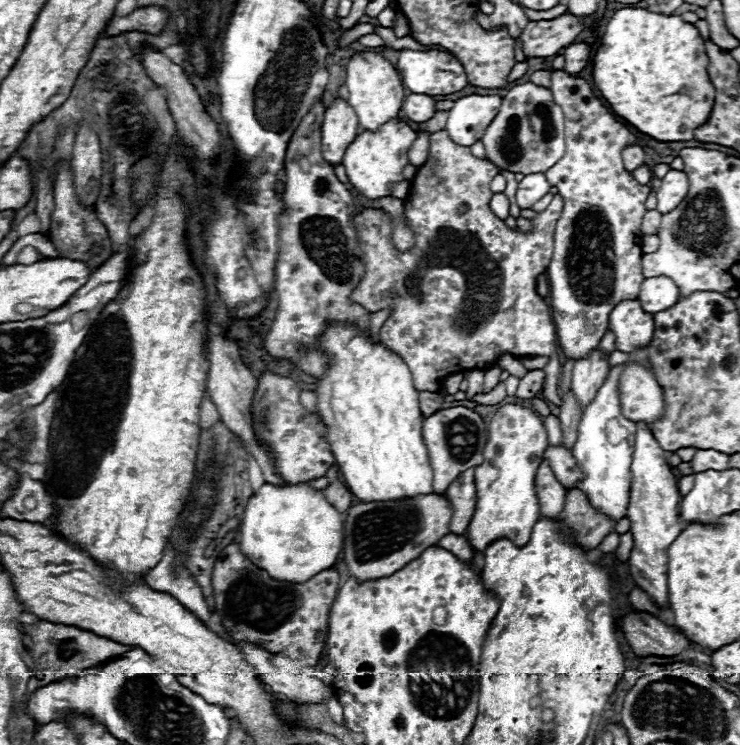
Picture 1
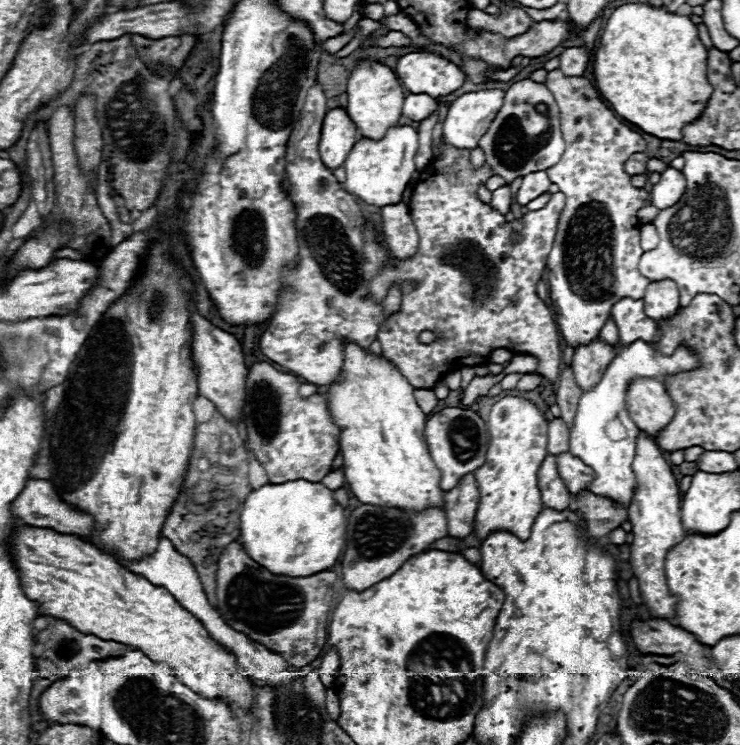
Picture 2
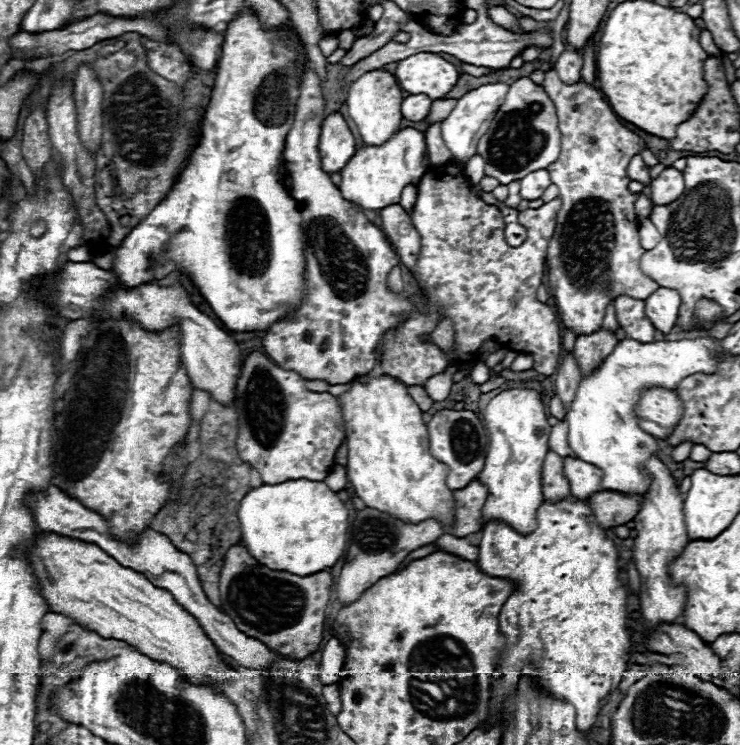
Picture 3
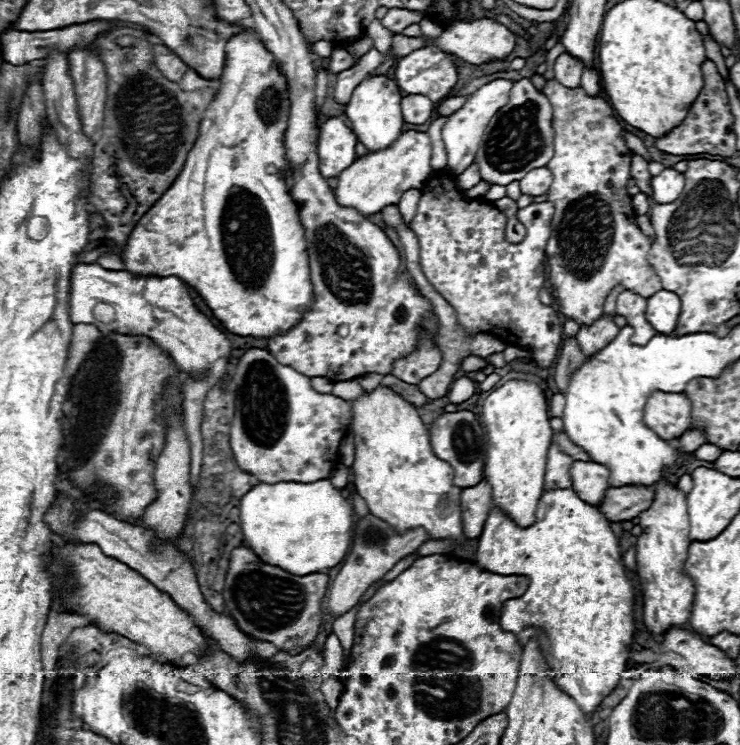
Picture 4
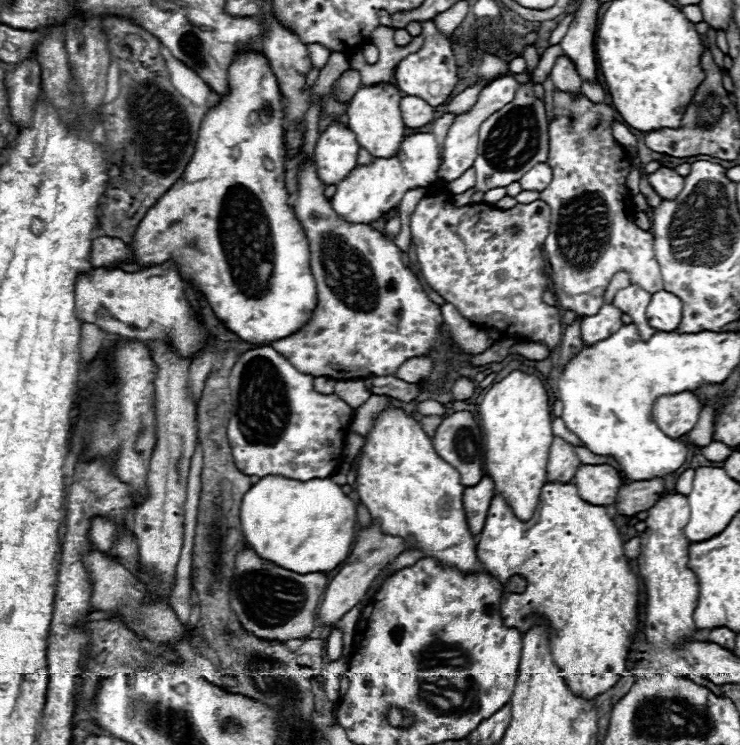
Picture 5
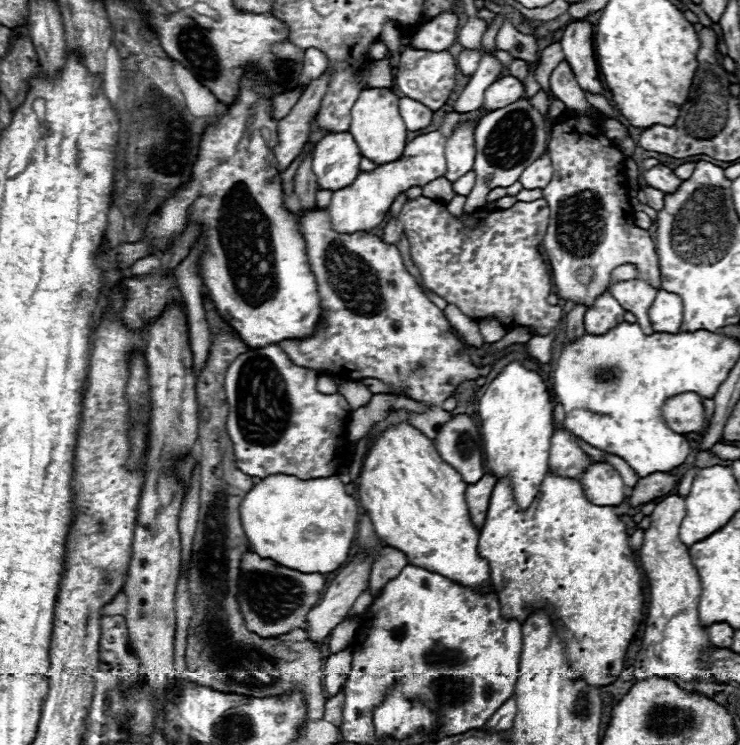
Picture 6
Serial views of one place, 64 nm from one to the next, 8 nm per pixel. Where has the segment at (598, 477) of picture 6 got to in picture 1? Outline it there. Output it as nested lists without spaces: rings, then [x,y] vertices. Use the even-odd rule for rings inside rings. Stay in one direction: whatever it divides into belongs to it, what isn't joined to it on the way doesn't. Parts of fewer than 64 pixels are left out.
[[[558,446],[558,448],[548,448],[548,450],[544,452],[544,458],[550,460],[550,466],[552,466],[552,470],[554,470],[554,476],[558,478],[558,482],[560,482],[564,488],[572,490],[572,488],[576,488],[576,484],[584,478],[582,470],[580,470],[580,466],[578,466],[578,462],[576,462],[576,458],[572,456],[570,450],[566,450],[566,448],[562,448],[562,446]]]

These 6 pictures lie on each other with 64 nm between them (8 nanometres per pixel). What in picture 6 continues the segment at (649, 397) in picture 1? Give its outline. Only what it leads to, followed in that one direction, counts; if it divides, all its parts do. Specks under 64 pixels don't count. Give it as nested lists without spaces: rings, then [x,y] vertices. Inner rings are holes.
[[[694,392],[678,394],[664,404],[664,418],[668,426],[678,434],[702,432],[706,426],[706,414],[702,398]]]

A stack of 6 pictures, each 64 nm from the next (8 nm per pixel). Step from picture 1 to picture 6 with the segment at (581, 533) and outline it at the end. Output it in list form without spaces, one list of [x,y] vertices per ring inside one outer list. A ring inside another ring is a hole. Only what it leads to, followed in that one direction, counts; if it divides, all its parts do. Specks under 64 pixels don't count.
[[[656,472],[650,474],[646,478],[640,478],[638,484],[630,490],[630,504],[638,506],[638,504],[646,504],[650,500],[656,500],[668,492],[672,492],[678,484],[678,478],[674,476],[674,472]]]

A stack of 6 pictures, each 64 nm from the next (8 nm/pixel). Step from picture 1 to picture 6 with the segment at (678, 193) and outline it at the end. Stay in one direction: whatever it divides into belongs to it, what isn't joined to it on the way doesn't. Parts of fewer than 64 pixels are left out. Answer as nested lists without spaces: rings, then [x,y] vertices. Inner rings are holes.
[[[658,164],[650,170],[642,170],[642,178],[648,186],[652,186],[656,190],[662,190],[664,194],[674,192],[682,184],[682,180],[668,166],[662,166],[662,164]]]

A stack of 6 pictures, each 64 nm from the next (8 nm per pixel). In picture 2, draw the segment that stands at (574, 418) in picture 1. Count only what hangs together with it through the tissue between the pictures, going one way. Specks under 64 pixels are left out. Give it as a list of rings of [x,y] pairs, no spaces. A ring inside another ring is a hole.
[[[562,366],[560,376],[558,376],[558,384],[556,384],[556,404],[562,410],[562,420],[572,428],[574,422],[574,414],[576,414],[576,404],[580,398],[580,386],[576,384],[574,372],[570,366]]]

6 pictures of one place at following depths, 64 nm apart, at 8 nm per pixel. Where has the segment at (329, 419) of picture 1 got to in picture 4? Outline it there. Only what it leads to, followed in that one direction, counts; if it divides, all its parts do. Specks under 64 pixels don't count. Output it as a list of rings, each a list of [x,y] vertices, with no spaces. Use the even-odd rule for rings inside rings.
[[[378,386],[374,392],[364,394],[356,402],[352,402],[352,432],[356,444],[356,458],[352,464],[354,486],[360,498],[368,504],[372,514],[378,514],[384,522],[390,522],[398,534],[402,530],[424,528],[430,534],[428,540],[450,540],[456,544],[464,544],[468,538],[462,530],[462,510],[460,510],[460,488],[452,484],[454,470],[450,470],[448,462],[442,462],[434,456],[430,446],[428,428],[422,424],[414,406],[394,394],[390,388]]]

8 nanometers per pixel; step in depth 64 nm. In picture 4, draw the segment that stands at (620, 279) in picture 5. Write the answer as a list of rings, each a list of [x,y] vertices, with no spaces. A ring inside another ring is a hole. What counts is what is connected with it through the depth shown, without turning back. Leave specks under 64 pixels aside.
[[[618,284],[618,286],[614,286],[614,290],[606,296],[606,302],[604,302],[604,312],[608,312],[608,314],[616,314],[616,296],[622,292],[622,284]]]

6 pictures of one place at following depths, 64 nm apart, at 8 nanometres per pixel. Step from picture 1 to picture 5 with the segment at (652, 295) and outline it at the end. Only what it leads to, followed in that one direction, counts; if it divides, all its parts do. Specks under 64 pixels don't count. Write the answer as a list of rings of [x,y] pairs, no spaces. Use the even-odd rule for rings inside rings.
[[[660,290],[652,296],[646,318],[650,326],[658,332],[674,332],[682,318],[682,300],[666,290]]]

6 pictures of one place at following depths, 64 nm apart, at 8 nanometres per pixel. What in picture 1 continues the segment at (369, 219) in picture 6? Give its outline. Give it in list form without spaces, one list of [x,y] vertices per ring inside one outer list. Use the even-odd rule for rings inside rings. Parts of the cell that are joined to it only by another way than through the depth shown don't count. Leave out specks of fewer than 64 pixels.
[[[390,120],[380,130],[374,132],[362,132],[356,136],[356,140],[348,146],[342,164],[346,166],[346,174],[350,184],[366,198],[370,200],[380,200],[380,198],[394,198],[390,192],[390,184],[398,184],[404,180],[402,172],[410,164],[408,160],[408,150],[412,148],[416,140],[416,132],[400,120]]]

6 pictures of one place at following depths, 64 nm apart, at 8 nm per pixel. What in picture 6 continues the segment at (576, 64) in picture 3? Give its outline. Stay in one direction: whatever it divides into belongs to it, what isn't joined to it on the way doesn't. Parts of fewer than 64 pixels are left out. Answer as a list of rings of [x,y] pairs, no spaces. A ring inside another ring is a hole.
[[[562,60],[554,68],[554,72],[550,76],[550,88],[552,88],[554,96],[566,104],[566,108],[570,112],[576,112],[580,116],[584,116],[584,114],[590,112],[592,106],[586,100],[582,88],[578,86],[578,82],[574,78],[574,72],[572,72],[572,68],[570,68],[570,64],[566,60]]]

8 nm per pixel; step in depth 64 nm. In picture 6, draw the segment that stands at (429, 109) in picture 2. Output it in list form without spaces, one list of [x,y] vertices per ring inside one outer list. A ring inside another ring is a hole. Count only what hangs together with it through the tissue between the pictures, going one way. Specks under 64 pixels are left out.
[[[406,96],[400,98],[398,106],[400,106],[400,116],[402,116],[406,128],[412,132],[426,128],[432,120],[432,110],[428,110],[424,104],[420,104],[412,98],[406,98]]]

